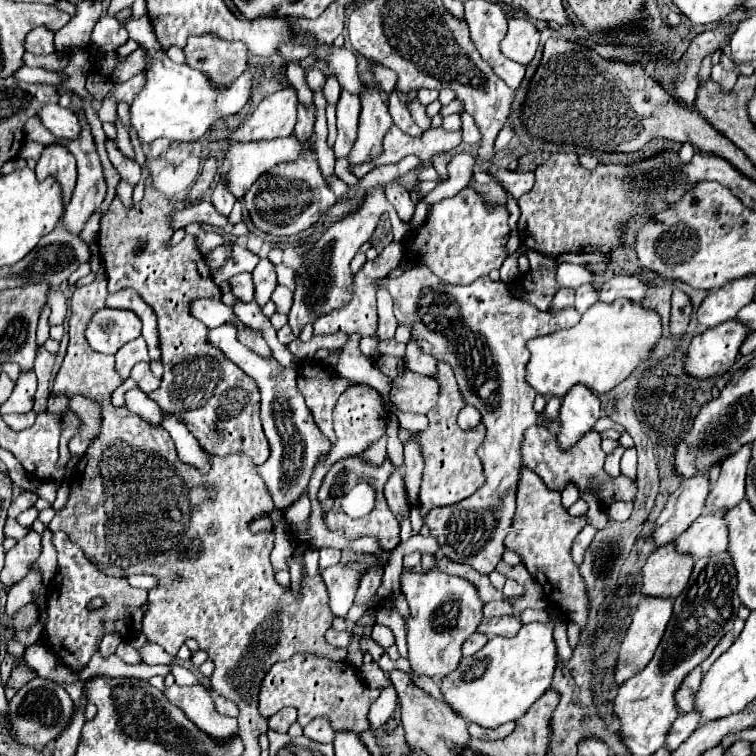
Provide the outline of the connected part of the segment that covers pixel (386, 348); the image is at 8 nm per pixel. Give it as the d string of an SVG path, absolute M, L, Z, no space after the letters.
M394 338L384 340L379 342L377 351L382 355L390 354L391 356L399 356L399 358L403 358L403 354L405 354L405 344L395 342Z

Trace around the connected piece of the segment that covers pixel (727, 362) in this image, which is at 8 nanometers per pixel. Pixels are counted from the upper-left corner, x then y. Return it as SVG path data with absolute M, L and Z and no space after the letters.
M735 320L697 334L685 352L683 372L697 380L723 376L733 366L747 334L745 326Z

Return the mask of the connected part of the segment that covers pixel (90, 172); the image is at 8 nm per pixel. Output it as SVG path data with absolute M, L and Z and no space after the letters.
M75 110L77 112L77 118L81 120L81 136L77 136L77 140L59 140L59 144L63 144L75 158L77 158L77 186L73 190L73 198L69 202L69 206L65 208L65 214L63 214L63 226L77 234L83 230L85 222L89 220L89 216L101 206L103 198L105 198L105 180L103 180L103 170L101 170L101 162L99 162L99 156L97 156L97 148L95 148L95 140L93 140L93 134L91 134L91 126L87 124L85 120L85 114Z

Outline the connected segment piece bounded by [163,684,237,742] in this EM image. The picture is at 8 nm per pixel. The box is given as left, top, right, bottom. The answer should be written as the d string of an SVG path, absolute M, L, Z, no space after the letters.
M173 686L163 690L165 698L171 704L177 704L201 732L211 736L217 742L225 742L233 736L237 736L237 720L223 716L215 710L215 704L211 700L211 694L205 686Z

